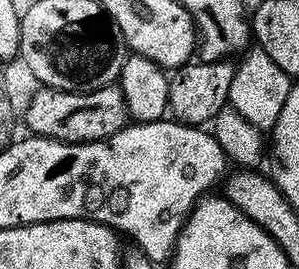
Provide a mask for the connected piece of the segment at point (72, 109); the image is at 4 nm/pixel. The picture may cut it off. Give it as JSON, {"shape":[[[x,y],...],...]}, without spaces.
{"shape":[[[117,85],[92,91],[59,91],[40,86],[27,103],[27,127],[32,136],[56,139],[62,143],[92,143],[113,137],[128,126],[129,116],[123,90]]]}

